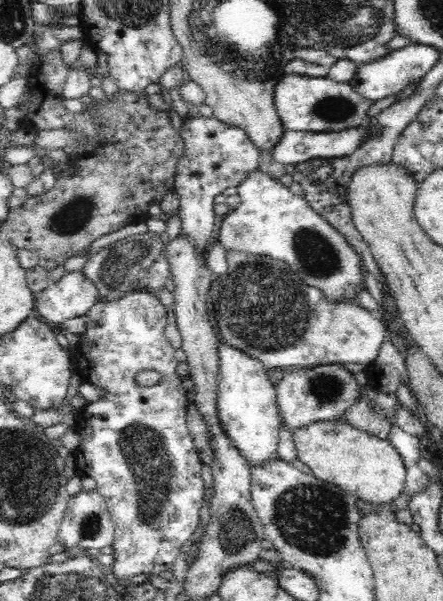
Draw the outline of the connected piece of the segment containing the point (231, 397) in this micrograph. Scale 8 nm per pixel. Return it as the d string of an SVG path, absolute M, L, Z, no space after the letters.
M229 343L218 346L218 360L216 407L222 429L250 466L278 458L281 418L277 405L277 389L269 379L267 368L263 368L261 362L252 355L245 354L245 351L235 346L229 346Z

